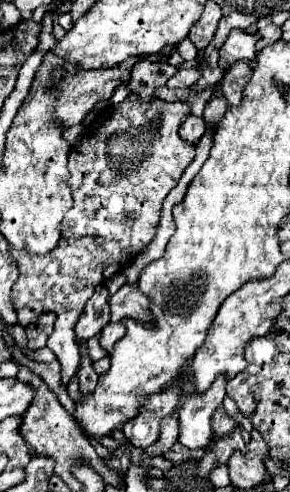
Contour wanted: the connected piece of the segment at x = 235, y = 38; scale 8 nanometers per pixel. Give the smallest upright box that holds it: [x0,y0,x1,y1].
[218,30,260,70]

